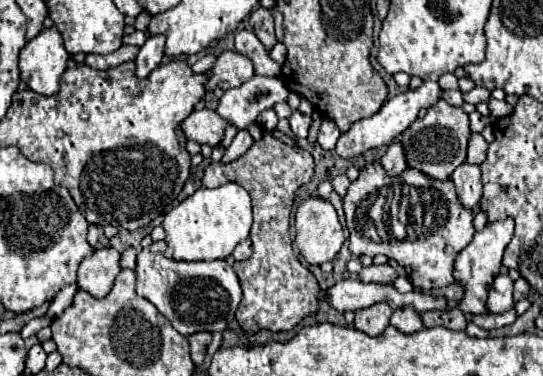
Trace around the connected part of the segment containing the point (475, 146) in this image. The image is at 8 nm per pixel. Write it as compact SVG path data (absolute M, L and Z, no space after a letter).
M472 134L468 142L468 162L470 164L482 164L488 150L488 142L482 138L482 134Z

